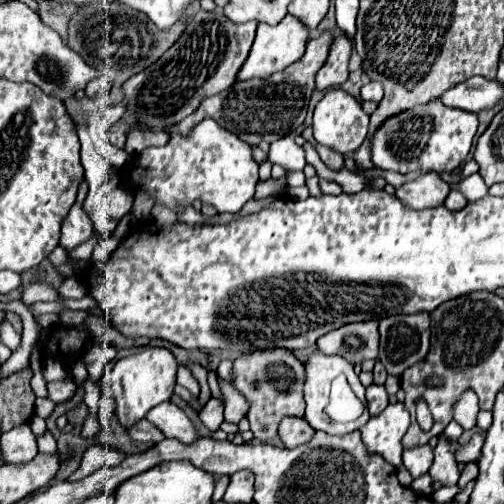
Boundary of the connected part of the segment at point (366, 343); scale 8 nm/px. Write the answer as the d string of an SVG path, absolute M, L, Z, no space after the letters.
M350 323L318 339L318 349L326 355L340 355L352 365L378 357L378 323Z

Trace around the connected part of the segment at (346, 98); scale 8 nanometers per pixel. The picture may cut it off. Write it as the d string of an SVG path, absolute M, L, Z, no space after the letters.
M330 89L314 109L314 139L320 145L336 149L338 153L352 153L364 143L368 135L368 121L368 115L350 93L344 89Z

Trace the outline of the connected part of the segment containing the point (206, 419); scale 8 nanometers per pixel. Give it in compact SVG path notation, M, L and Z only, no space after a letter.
M210 397L210 401L200 411L200 419L210 431L216 431L224 421L224 403L216 397Z

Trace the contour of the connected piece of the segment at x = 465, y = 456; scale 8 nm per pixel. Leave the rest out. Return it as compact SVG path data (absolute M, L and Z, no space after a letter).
M474 433L468 445L464 445L464 447L458 447L456 461L458 461L458 463L476 461L476 459L480 457L480 449L482 449L482 445L484 445L484 435L480 435L480 433Z

